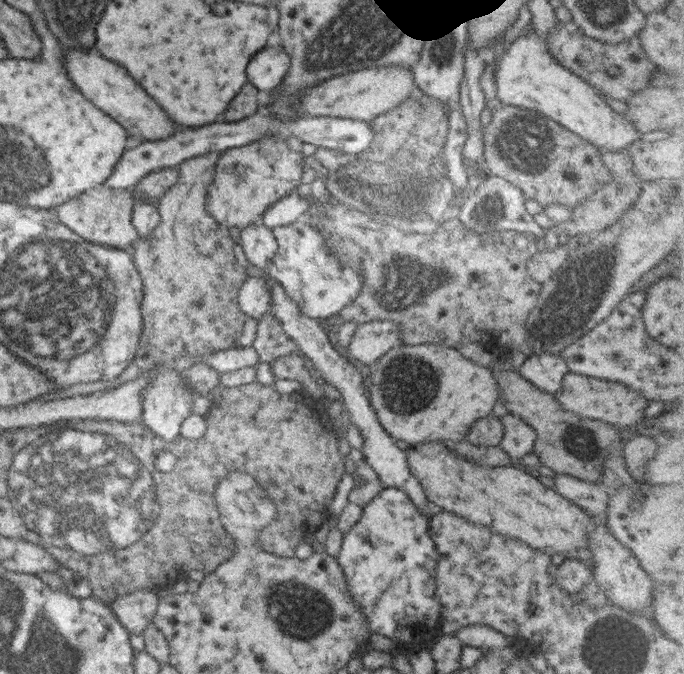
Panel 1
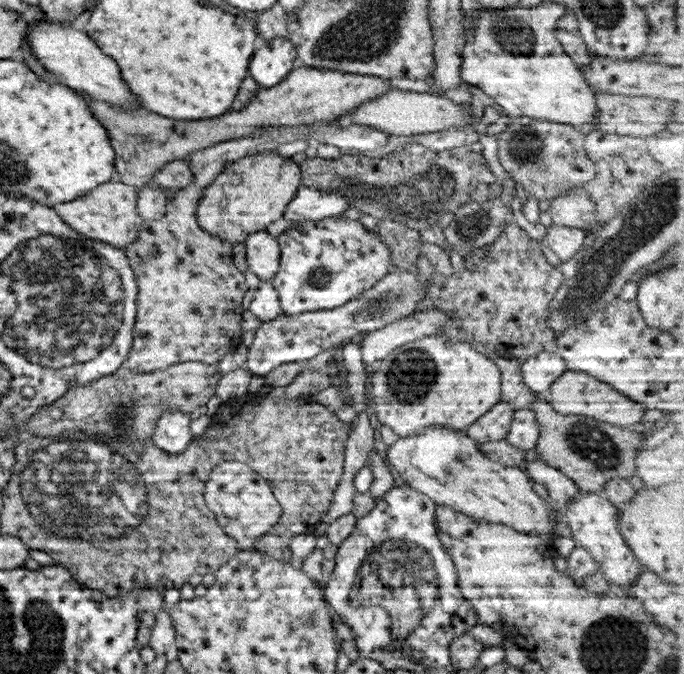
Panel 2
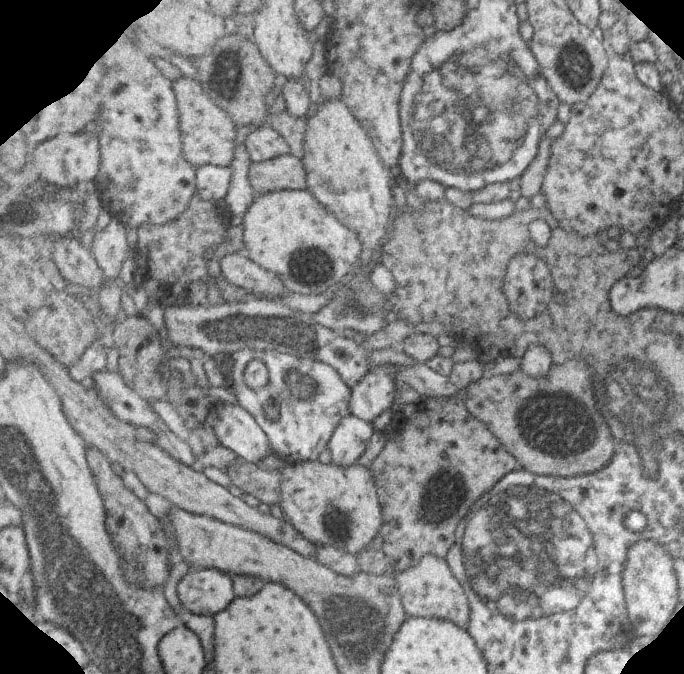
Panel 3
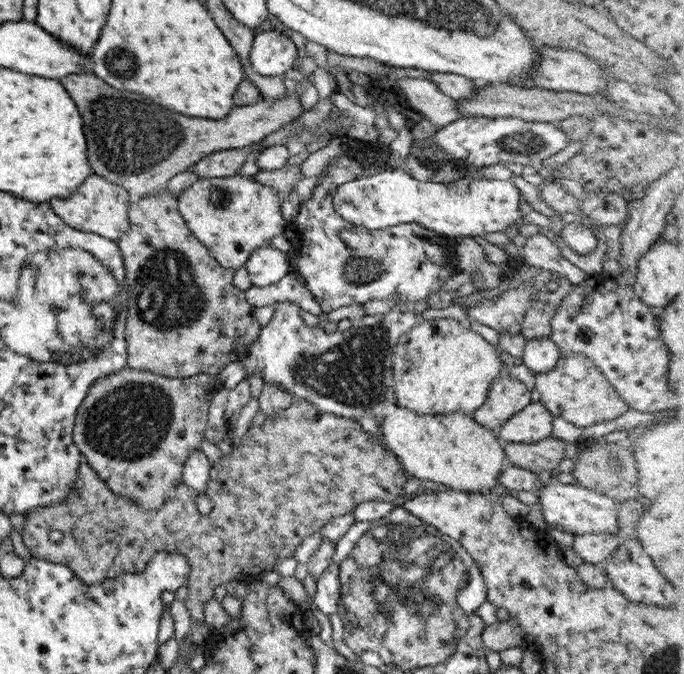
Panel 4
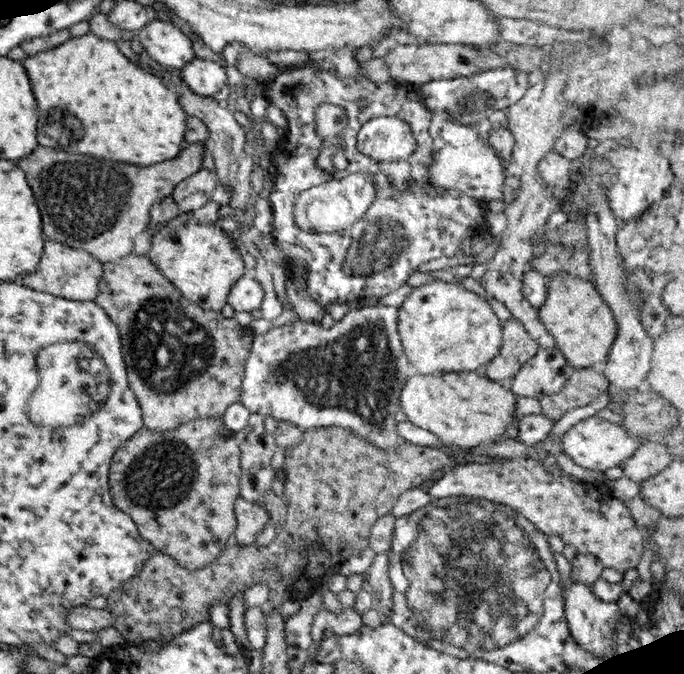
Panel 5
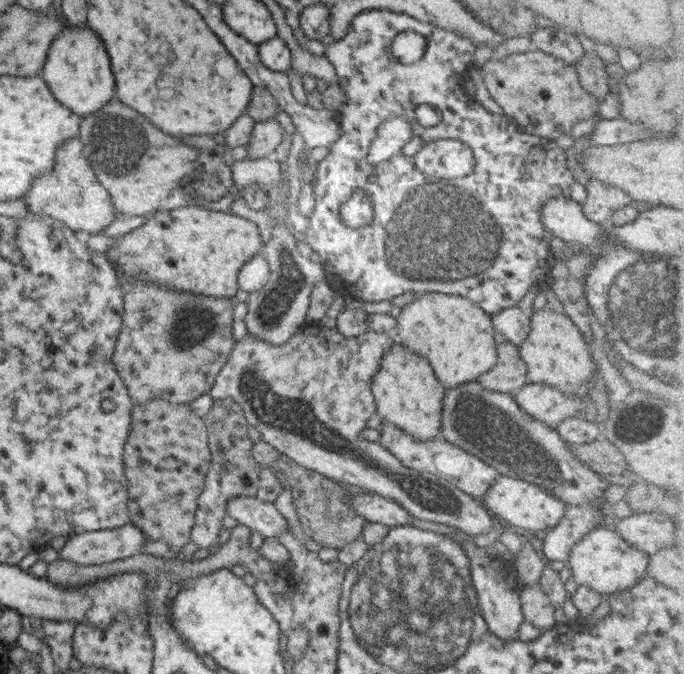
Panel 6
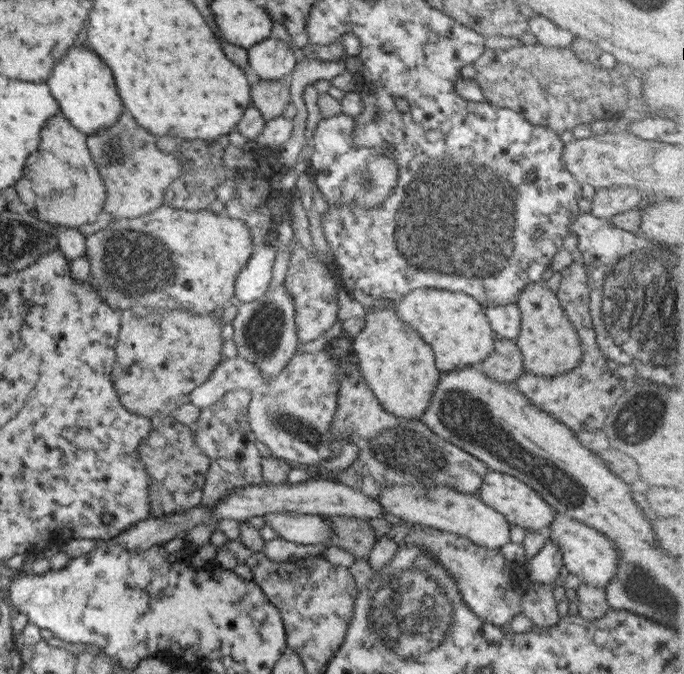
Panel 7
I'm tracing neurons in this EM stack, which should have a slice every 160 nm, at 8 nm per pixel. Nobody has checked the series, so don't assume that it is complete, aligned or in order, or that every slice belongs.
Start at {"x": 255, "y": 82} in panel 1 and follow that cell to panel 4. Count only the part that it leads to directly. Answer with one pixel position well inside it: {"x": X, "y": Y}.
{"x": 273, "y": 54}

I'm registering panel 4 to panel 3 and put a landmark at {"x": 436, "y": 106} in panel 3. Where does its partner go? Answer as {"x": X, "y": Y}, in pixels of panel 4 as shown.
{"x": 429, "y": 571}

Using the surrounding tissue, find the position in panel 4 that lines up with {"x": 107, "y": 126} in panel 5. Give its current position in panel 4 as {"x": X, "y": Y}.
{"x": 169, "y": 73}

